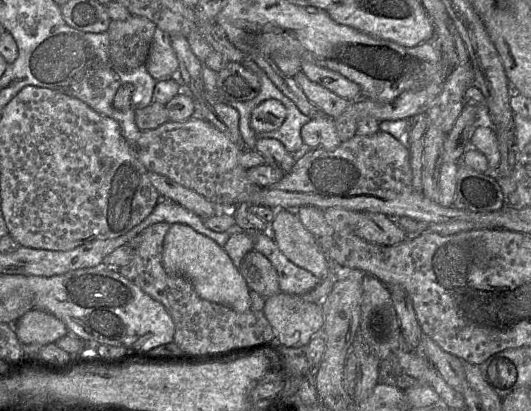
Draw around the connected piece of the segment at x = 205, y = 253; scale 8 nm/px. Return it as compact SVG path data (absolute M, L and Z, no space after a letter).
M172 224L166 234L163 266L167 273L190 281L197 295L203 300L228 306L238 313L251 309L251 289L224 248L186 224Z

